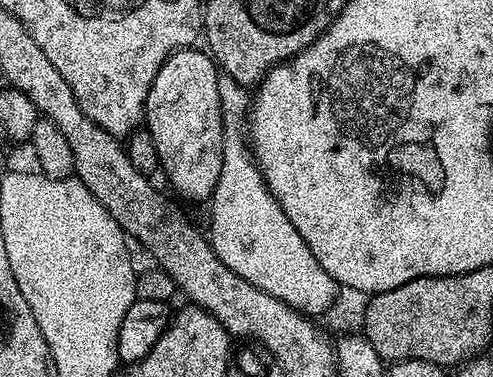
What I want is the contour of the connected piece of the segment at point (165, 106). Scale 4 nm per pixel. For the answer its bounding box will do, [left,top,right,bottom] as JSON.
[143,48,224,202]

